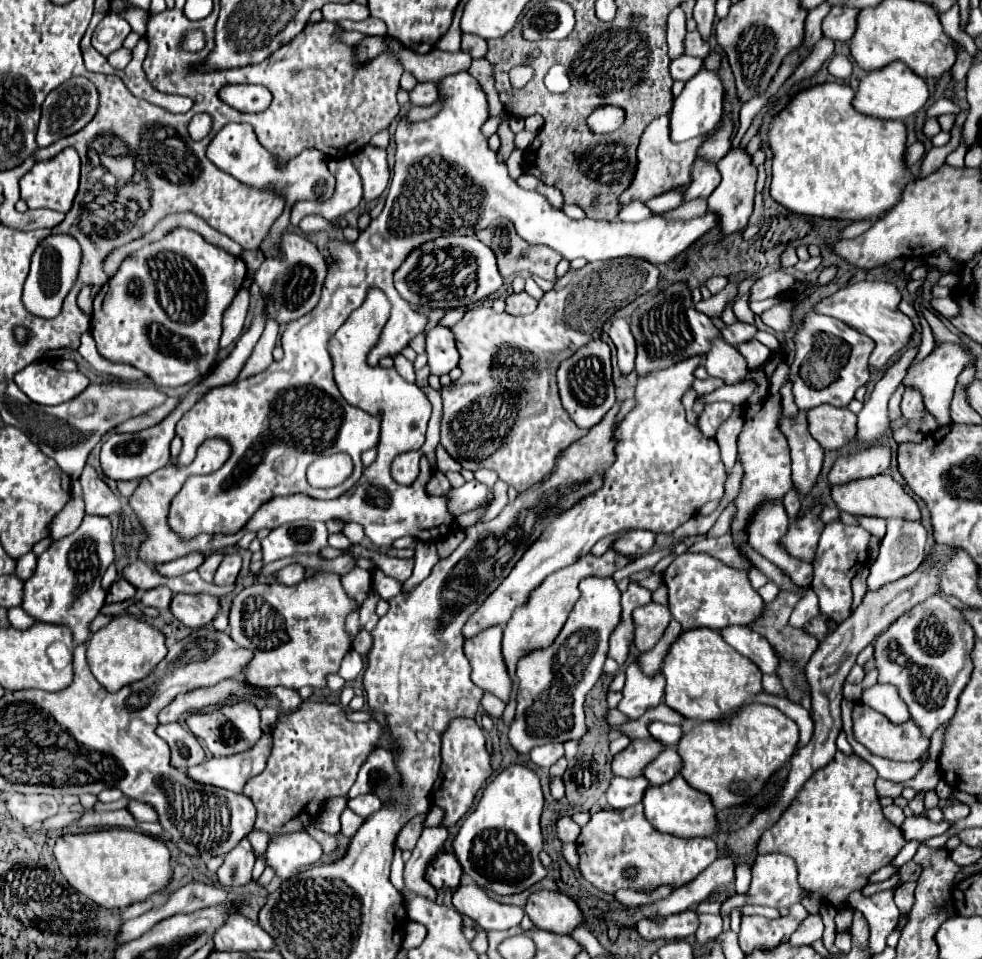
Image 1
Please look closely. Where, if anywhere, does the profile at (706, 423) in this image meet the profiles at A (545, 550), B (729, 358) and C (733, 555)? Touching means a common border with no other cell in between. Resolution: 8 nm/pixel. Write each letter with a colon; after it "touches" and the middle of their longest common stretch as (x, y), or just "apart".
A: touches (704, 434)
B: apart
C: apart

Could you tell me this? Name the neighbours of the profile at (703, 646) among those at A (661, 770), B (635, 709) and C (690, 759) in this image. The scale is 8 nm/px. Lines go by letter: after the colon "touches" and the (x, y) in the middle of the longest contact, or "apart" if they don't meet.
A: apart
B: touches (665, 683)
C: touches (727, 715)

